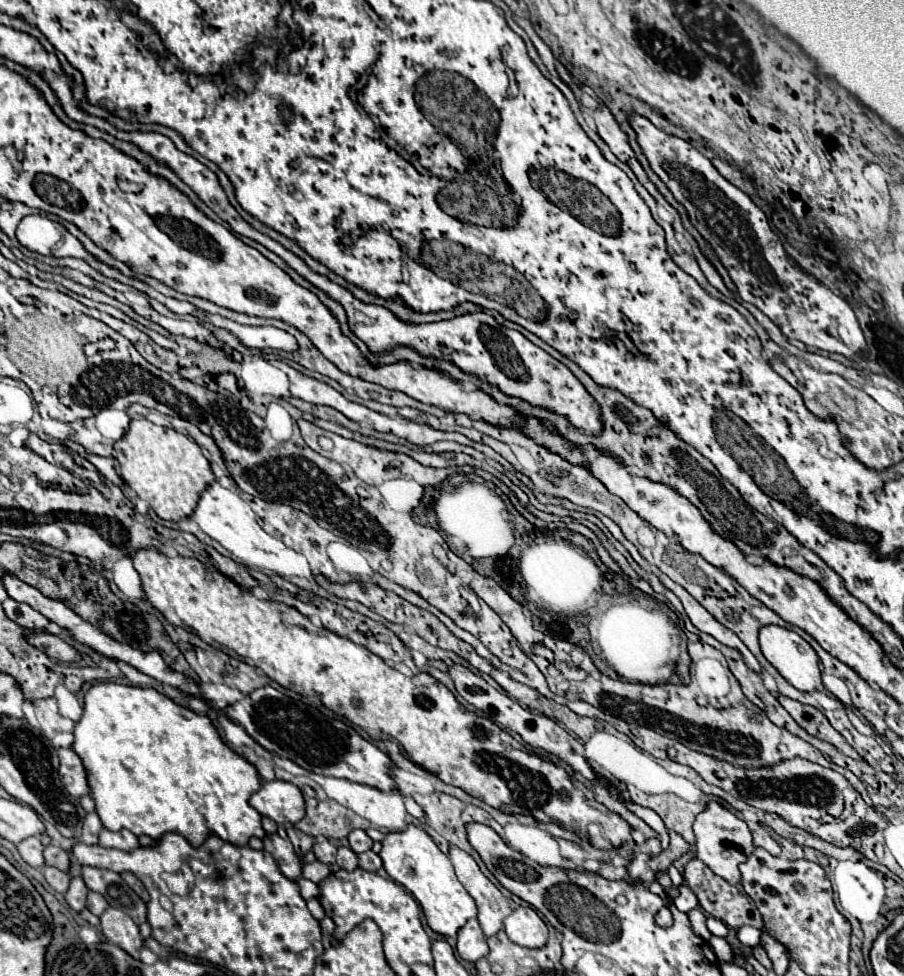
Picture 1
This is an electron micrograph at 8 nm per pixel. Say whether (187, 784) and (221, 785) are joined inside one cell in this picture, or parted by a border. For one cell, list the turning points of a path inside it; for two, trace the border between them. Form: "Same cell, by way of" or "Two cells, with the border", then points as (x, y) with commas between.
Same cell, by way of (219, 771), (224, 785)

